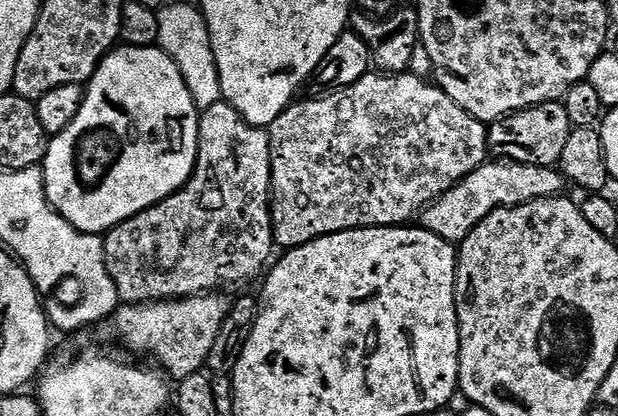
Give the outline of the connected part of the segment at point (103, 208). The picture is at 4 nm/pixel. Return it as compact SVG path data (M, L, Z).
M127 46L117 47L108 53L100 61L92 79L86 85L82 110L78 110L78 118L62 130L62 134L51 137L48 141L48 153L44 156L44 189L48 195L48 200L52 207L66 218L79 230L79 232L94 232L97 234L107 234L111 228L117 228L122 222L134 218L142 210L170 198L170 194L177 192L180 187L192 177L192 171L196 168L198 158L198 134L200 133L200 113L182 74L178 70L175 61L163 51L159 46L151 48L130 48Z

